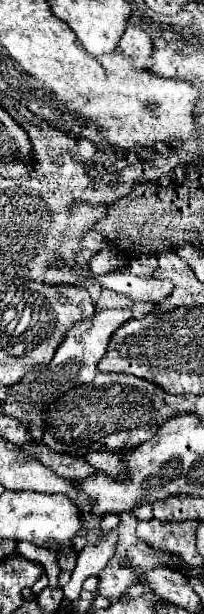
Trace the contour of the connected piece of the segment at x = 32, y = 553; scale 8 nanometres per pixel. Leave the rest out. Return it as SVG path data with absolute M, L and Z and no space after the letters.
M16 541L16 551L26 557L28 561L34 561L34 563L40 563L42 569L46 571L48 579L50 579L50 585L58 585L58 575L60 575L60 567L56 563L56 551L48 549L48 547L36 547L28 541Z

